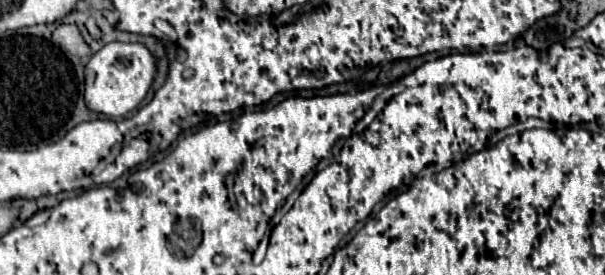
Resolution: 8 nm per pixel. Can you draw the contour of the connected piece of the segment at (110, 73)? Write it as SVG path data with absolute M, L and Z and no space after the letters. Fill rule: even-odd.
M109 42L105 44L85 68L85 102L93 112L107 116L125 116L135 110L147 96L157 74L157 58L139 42Z

